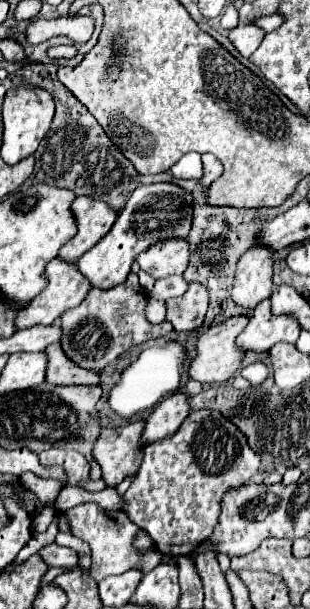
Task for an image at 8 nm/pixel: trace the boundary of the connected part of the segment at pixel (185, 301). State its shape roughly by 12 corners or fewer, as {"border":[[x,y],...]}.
{"border":[[192,283],[166,301],[174,331],[204,323],[208,291]]}

